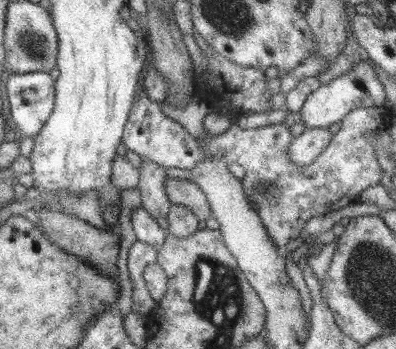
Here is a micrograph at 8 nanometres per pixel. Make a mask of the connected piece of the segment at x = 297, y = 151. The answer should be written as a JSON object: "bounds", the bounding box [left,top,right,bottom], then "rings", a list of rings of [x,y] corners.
{"bounds":[288,128,332,167],"rings":[[[305,128],[288,144],[288,159],[296,167],[304,167],[322,153],[332,137],[327,128]]]}

